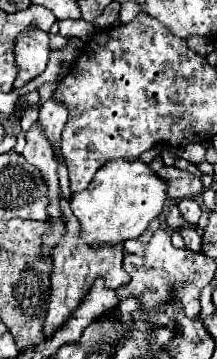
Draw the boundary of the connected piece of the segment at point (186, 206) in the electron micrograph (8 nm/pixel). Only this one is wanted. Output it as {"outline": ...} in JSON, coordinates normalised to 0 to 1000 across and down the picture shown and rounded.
{"outline":[[[853,552],[853,557],[834,557],[834,563],[816,568],[816,579],[825,579],[825,591],[834,591],[834,602],[843,602],[843,613],[853,613],[862,624],[880,624],[880,630],[908,624],[908,613],[917,613],[917,602],[926,602],[926,579],[917,579],[917,563],[908,563],[908,557]]]}

